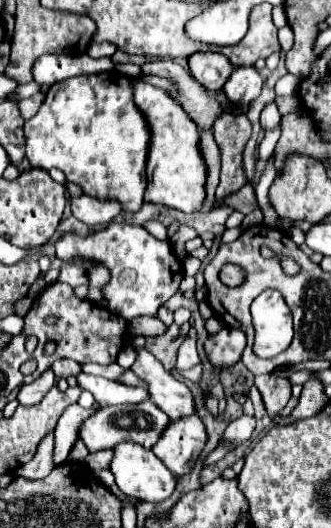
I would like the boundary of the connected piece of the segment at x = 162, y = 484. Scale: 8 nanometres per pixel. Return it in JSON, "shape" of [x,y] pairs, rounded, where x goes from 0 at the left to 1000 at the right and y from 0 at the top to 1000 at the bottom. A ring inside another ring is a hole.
{"shape":[[[375,837],[375,841],[356,841],[344,848],[344,871],[332,879],[332,890],[350,905],[356,924],[381,939],[399,939],[411,947],[489,951],[489,947],[514,943],[526,924],[532,924],[532,898],[520,898],[459,852],[441,852],[423,841],[405,841],[405,837]]]}

